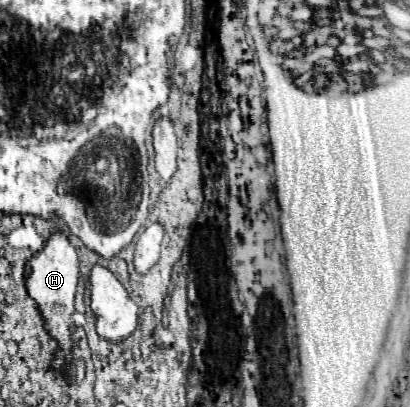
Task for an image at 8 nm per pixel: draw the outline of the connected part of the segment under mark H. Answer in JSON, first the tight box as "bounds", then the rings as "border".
{"bounds":[27,234,79,382],"border":[[[53,234],[43,250],[39,254],[35,254],[27,266],[27,292],[29,296],[37,302],[39,312],[45,320],[45,330],[47,334],[57,342],[57,350],[53,354],[51,360],[51,370],[61,372],[61,376],[71,382],[71,372],[69,372],[69,364],[71,364],[71,316],[75,312],[73,306],[73,298],[75,298],[75,288],[77,288],[77,280],[79,280],[79,260],[77,260],[77,252],[71,246],[71,242],[65,238],[65,234]]]}

